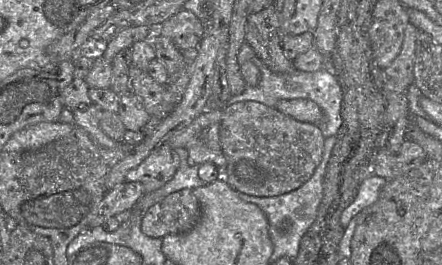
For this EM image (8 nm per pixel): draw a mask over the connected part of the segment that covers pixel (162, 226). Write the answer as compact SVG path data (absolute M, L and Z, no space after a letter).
M185 188L165 197L149 208L142 222L142 231L151 238L184 234L201 218L201 208L193 189Z

